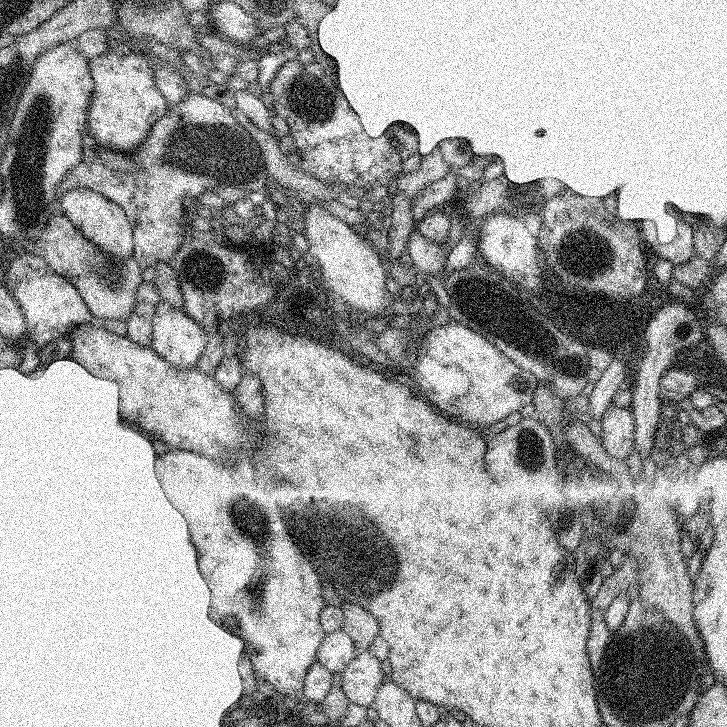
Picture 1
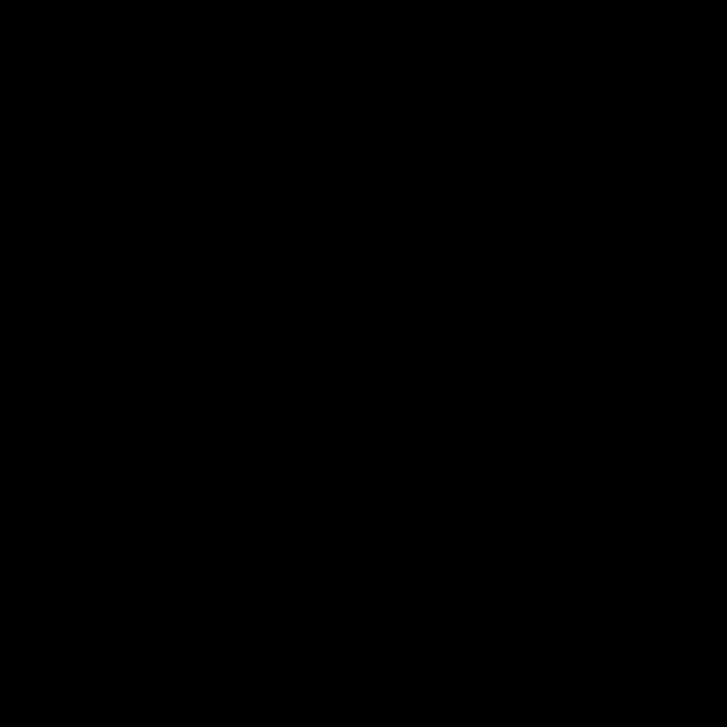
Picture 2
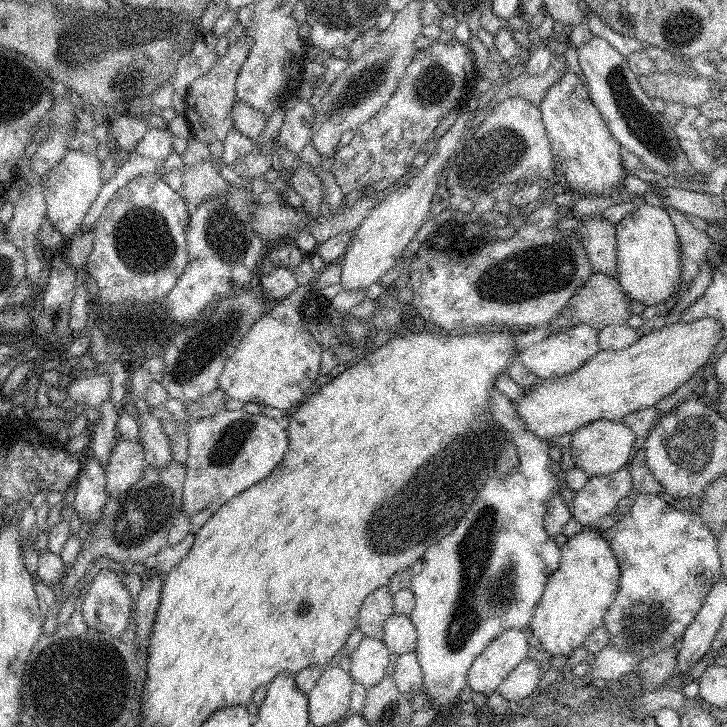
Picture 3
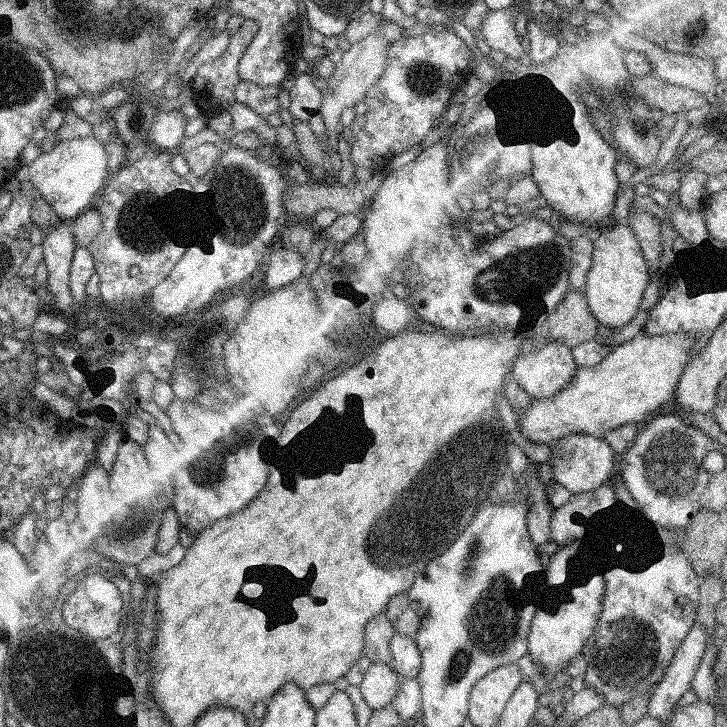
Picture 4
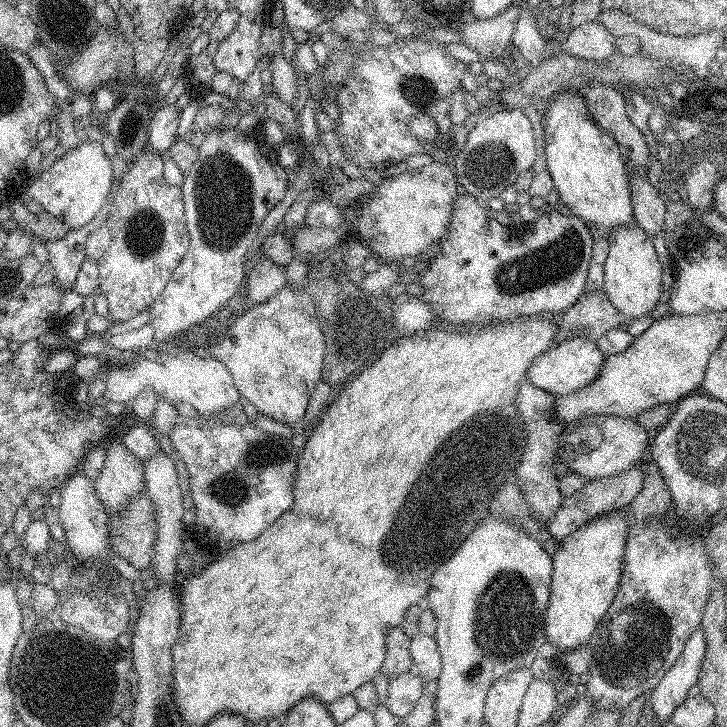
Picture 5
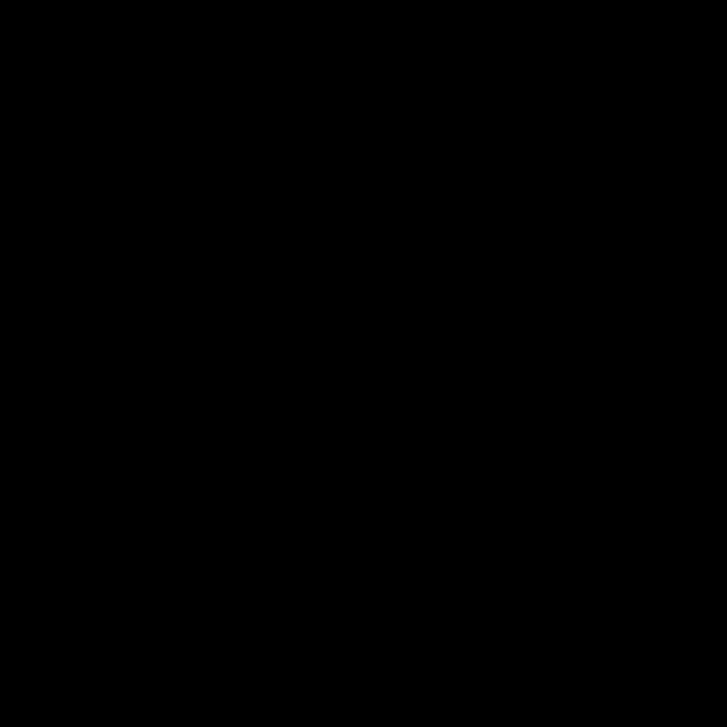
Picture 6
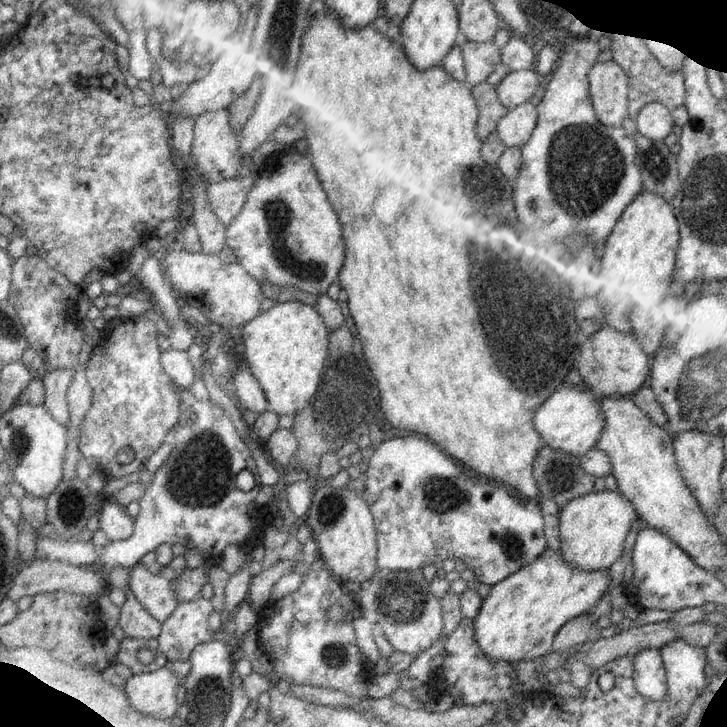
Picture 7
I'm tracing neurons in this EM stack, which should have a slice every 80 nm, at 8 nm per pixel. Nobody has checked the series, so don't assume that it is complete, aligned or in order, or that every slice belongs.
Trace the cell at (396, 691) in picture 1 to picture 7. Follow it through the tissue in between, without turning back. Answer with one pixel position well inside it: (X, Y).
(479, 22)

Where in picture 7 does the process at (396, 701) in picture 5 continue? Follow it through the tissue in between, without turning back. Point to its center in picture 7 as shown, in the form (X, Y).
(518, 86)

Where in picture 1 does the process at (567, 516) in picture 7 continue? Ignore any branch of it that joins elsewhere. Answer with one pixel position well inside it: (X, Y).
(101, 222)

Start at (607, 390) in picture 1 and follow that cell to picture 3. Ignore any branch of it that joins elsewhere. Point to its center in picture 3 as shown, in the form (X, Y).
(156, 447)

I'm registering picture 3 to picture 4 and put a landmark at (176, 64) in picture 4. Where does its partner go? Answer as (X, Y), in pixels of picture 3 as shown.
(174, 77)

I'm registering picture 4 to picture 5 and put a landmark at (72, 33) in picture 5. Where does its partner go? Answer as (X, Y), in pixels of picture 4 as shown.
(80, 23)

